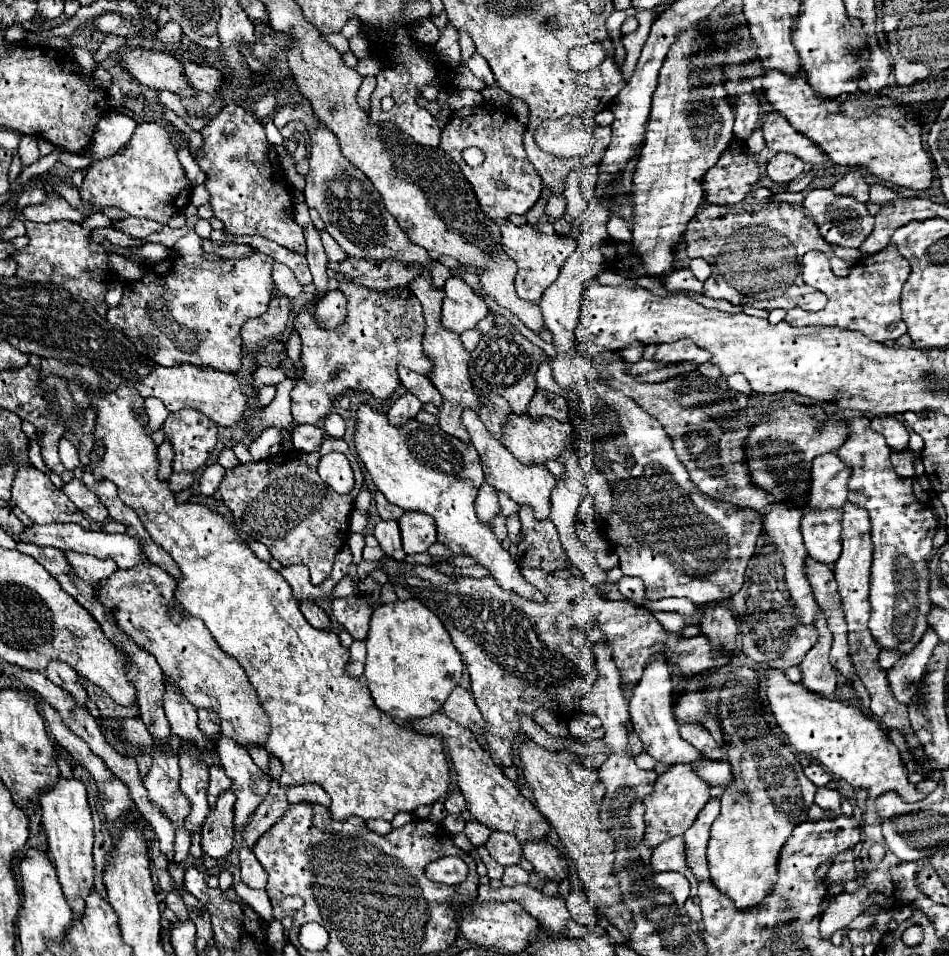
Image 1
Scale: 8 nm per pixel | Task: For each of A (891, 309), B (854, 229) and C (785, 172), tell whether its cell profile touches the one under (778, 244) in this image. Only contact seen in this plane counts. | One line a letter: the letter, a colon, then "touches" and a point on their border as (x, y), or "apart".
A: touches (804, 310)
B: touches (804, 209)
C: apart

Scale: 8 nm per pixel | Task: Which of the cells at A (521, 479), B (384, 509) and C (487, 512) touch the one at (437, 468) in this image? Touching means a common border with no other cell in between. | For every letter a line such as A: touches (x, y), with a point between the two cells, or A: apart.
A: touches (480, 460)
B: touches (388, 500)
C: touches (475, 509)

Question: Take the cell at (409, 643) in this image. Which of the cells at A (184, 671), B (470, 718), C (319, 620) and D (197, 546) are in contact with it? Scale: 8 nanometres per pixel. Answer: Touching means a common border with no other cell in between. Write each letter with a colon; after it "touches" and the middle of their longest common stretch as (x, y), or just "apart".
A: apart
B: touches (448, 697)
C: apart
D: touches (383, 711)

